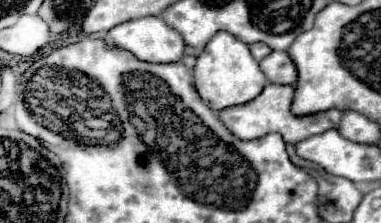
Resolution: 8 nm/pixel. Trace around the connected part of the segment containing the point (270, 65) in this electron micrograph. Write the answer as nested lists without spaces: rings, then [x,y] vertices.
[[[271,51],[271,55],[267,55],[259,65],[271,83],[279,83],[279,85],[297,83],[297,67],[289,59],[287,51]]]

